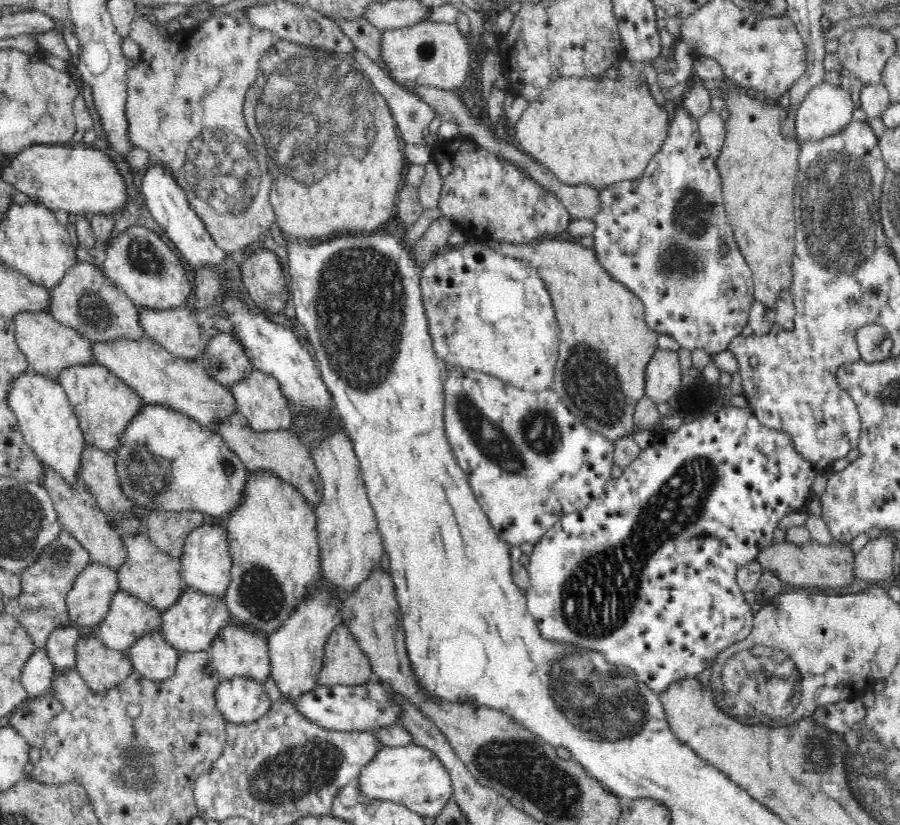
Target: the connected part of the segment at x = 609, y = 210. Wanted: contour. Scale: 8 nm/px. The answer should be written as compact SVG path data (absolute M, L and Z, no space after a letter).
M682 100L680 104L671 104L669 112L670 124L668 126L667 137L660 150L647 164L645 171L637 179L611 184L600 192L600 210L593 216L594 222L596 222L596 230L594 230L594 242L596 244L594 244L594 250L597 254L597 260L607 270L609 276L615 278L616 281L620 281L625 288L631 290L644 303L645 322L651 330L654 330L658 334L667 334L681 348L686 348L691 352L700 349L712 356L726 351L732 340L740 336L742 329L747 326L749 311L754 302L753 274L736 244L732 227L728 223L723 201L721 176L717 172L714 161L710 158L710 151L701 141L697 120L686 111Z

